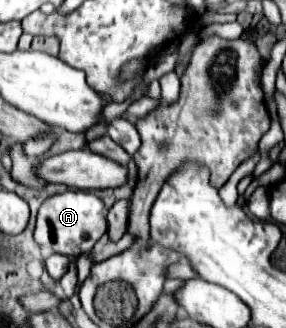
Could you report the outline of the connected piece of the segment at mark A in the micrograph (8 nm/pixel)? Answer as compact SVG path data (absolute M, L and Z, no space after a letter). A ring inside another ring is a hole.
M66 190L62 194L50 196L38 210L34 240L52 252L78 258L80 254L92 250L92 246L106 234L106 208L104 202L88 190Z

